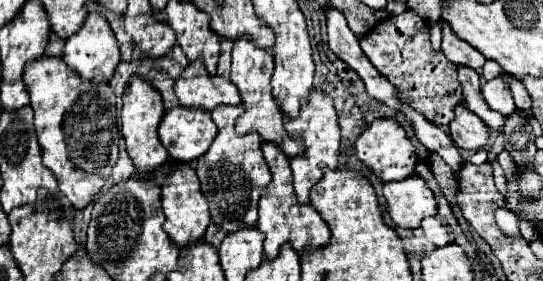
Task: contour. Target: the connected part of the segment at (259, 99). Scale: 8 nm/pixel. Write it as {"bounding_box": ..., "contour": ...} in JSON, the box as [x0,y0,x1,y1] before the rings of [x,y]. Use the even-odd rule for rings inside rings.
{"bounding_box":[230,37,302,157],"contour":[[[238,37],[238,41],[234,41],[230,79],[238,87],[238,91],[242,95],[242,105],[246,107],[246,113],[240,115],[236,121],[236,131],[240,135],[244,135],[248,131],[258,131],[262,139],[272,141],[288,157],[294,157],[294,155],[302,153],[302,145],[298,145],[298,141],[294,141],[294,137],[290,137],[282,125],[284,117],[282,117],[282,111],[278,109],[278,105],[272,97],[272,89],[270,89],[272,71],[274,71],[272,53],[266,53],[266,49],[256,49],[256,45],[250,41],[250,37]]]}

